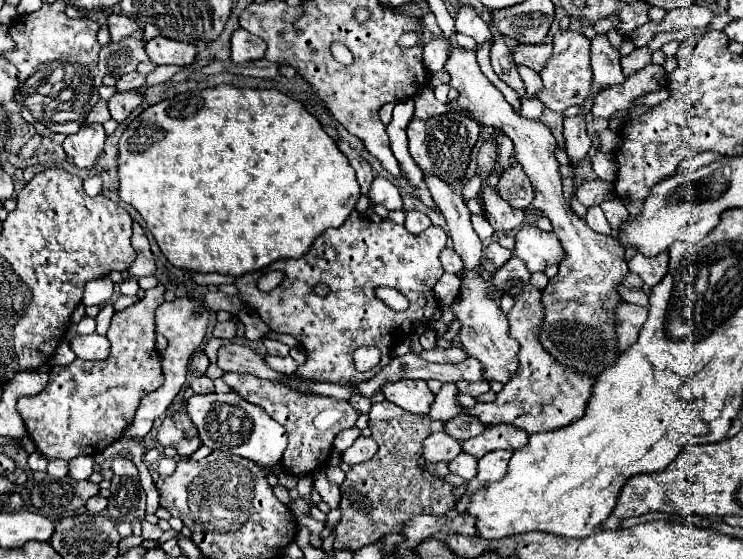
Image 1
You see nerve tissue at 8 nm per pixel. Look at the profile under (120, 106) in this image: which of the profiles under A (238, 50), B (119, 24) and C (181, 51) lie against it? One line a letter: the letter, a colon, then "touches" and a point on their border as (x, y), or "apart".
A: apart
B: apart
C: apart

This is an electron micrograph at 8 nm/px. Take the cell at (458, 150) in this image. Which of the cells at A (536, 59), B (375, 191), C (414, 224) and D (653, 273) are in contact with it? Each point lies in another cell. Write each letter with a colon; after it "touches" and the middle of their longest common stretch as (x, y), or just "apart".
A: apart
B: apart
C: apart
D: apart

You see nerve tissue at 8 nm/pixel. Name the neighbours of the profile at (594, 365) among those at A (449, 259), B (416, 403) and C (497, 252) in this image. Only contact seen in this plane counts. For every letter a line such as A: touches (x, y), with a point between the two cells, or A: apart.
A: apart
B: apart
C: apart

